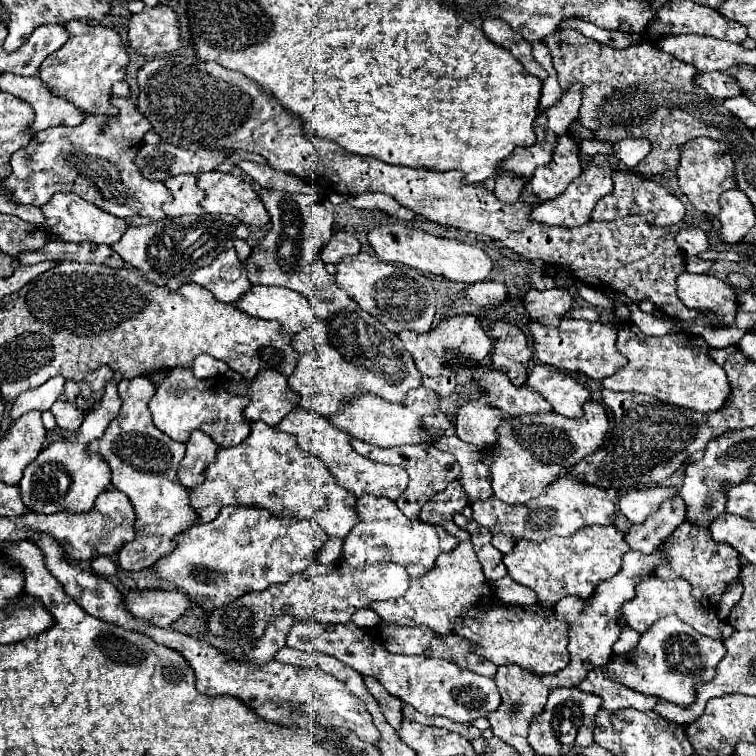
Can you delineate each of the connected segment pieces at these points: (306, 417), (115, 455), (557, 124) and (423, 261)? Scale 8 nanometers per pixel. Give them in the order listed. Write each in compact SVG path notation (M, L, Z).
M299 406L289 416L285 416L285 420L279 422L275 428L297 436L297 444L303 450L309 450L309 452L321 456L321 460L329 466L329 472L337 478L337 484L345 490L351 490L351 494L355 494L357 498L363 494L373 494L373 496L385 496L385 498L397 500L407 488L409 480L407 480L407 472L403 468L385 466L385 464L373 462L369 458L363 458L361 454L357 454L351 448L347 432L337 430L323 416L315 416L315 412L307 412L305 408Z
M147 378L147 382L141 382L141 384L139 382L121 382L119 384L119 396L121 396L123 404L121 404L119 416L115 416L115 420L111 420L103 438L93 440L87 446L87 452L103 456L103 460L111 468L111 484L119 492L123 492L135 508L135 538L131 544L125 544L117 556L119 568L123 568L127 572L139 572L139 570L151 568L159 560L159 556L165 556L171 552L171 548L175 548L173 538L179 532L187 530L197 518L197 514L189 506L189 490L183 488L175 476L179 462L185 454L185 444L171 440L167 434L163 434L159 428L155 428L155 424L151 420L151 412L147 408L147 402L153 396L153 388L155 388L155 384L149 378Z
M575 84L569 92L563 92L561 100L547 110L547 126L557 134L567 134L569 124L577 118L581 104L581 86Z
M393 222L393 224L383 224L383 226L373 228L369 232L369 242L379 260L401 262L401 264L417 268L425 274L445 276L453 282L477 284L477 282L489 280L489 276L493 272L493 262L481 248L475 248L475 246L469 246L469 244L463 244L457 240L449 240L449 238L437 238L433 234L409 228L403 222Z

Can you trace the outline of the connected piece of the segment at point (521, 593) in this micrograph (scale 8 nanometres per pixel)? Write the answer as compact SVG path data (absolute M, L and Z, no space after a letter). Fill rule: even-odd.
M509 576L495 582L495 592L503 602L511 602L511 604L519 604L519 606L537 604L535 592L531 592L531 588L523 588L521 584L513 582Z

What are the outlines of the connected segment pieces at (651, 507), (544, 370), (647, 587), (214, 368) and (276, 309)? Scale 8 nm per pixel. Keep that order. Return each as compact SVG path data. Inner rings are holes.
M643 488L643 490L633 490L627 494L619 496L619 510L621 514L633 522L641 524L651 512L655 512L663 500L675 496L677 488Z
M531 364L527 368L527 386L537 390L565 418L579 418L583 414L581 406L591 400L587 388L575 378L545 364Z
M649 574L645 578L641 578L637 582L637 594L633 600L625 602L623 604L623 616L627 620L627 624L637 630L639 634L647 632L659 618L667 616L667 614L675 614L679 616L685 624L693 626L697 632L705 634L705 636L711 636L711 638L717 638L717 640L725 640L727 636L731 636L733 628L729 626L727 620L719 620L715 616L715 610L713 608L703 608L703 604L699 604L693 596L691 596L691 584L687 584L687 580L681 580L681 578L671 578L671 580L661 580L659 576L655 574Z
M199 354L195 360L193 360L193 374L197 378L213 378L213 376L223 376L229 366L223 362L223 360L217 360L209 354Z
M251 286L235 308L263 320L281 324L283 334L297 334L313 322L313 308L305 296L279 286Z

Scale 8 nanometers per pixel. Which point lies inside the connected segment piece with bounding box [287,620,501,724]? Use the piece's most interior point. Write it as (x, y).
(434, 687)

